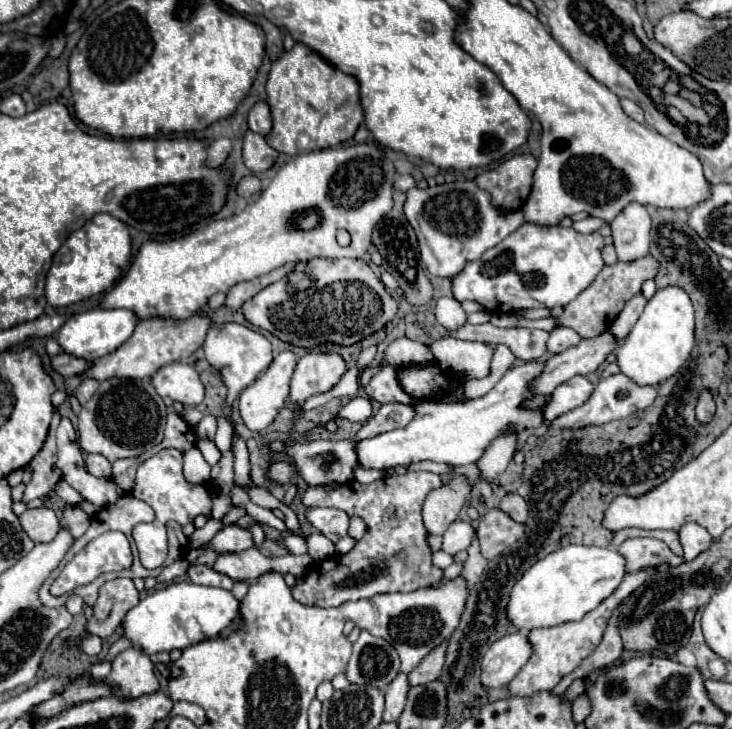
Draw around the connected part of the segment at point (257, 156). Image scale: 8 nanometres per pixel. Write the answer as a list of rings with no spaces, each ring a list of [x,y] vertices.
[[[253,131],[245,133],[245,139],[243,139],[243,161],[245,161],[245,167],[249,171],[261,173],[261,171],[271,169],[271,165],[275,163],[277,155],[279,153],[267,145],[263,135],[253,133]]]

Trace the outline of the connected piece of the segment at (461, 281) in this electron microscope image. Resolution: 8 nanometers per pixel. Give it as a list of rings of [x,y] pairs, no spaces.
[[[521,225],[509,237],[505,237],[495,247],[487,249],[477,261],[465,265],[465,269],[453,279],[453,297],[457,301],[477,301],[489,309],[489,313],[515,313],[519,309],[533,307],[565,307],[571,303],[583,289],[587,289],[599,271],[605,267],[601,251],[605,239],[599,233],[583,235],[573,227],[539,227],[539,225]]]

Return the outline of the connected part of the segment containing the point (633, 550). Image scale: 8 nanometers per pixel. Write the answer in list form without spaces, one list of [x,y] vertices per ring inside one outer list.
[[[649,537],[627,539],[617,547],[617,551],[625,557],[625,569],[627,571],[637,571],[645,565],[667,563],[671,567],[677,567],[683,563],[683,557],[677,557],[675,553],[671,553],[663,541],[649,539]]]

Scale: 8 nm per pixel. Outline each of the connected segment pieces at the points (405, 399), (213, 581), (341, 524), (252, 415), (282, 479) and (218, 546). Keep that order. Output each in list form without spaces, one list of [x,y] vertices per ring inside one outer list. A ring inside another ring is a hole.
[[[383,367],[379,373],[371,377],[371,381],[365,385],[365,391],[369,399],[385,403],[417,403],[411,395],[407,395],[399,381],[397,381],[397,369],[395,367]]]
[[[199,563],[189,565],[187,573],[189,573],[189,579],[193,583],[197,583],[197,585],[213,585],[213,587],[221,587],[221,589],[227,589],[227,591],[233,587],[233,579],[231,577],[227,577],[223,573],[217,573],[209,565],[199,565]]]
[[[309,507],[305,513],[305,519],[333,543],[337,543],[341,537],[345,537],[347,529],[349,529],[349,517],[345,513],[341,513],[339,509]]]
[[[281,351],[273,359],[273,363],[261,373],[261,377],[257,377],[257,381],[253,385],[249,385],[247,389],[241,391],[241,395],[239,395],[241,419],[251,431],[255,431],[255,433],[265,431],[275,421],[279,409],[283,407],[285,399],[289,397],[289,381],[291,381],[295,365],[297,365],[297,355],[293,351]]]
[[[275,463],[275,465],[271,467],[269,477],[271,477],[273,481],[277,481],[277,483],[289,483],[291,477],[293,477],[293,473],[295,473],[295,467],[291,467],[289,463]]]
[[[229,525],[221,529],[209,543],[207,549],[215,553],[241,553],[245,549],[253,547],[251,533],[247,529],[241,529],[237,525]]]

